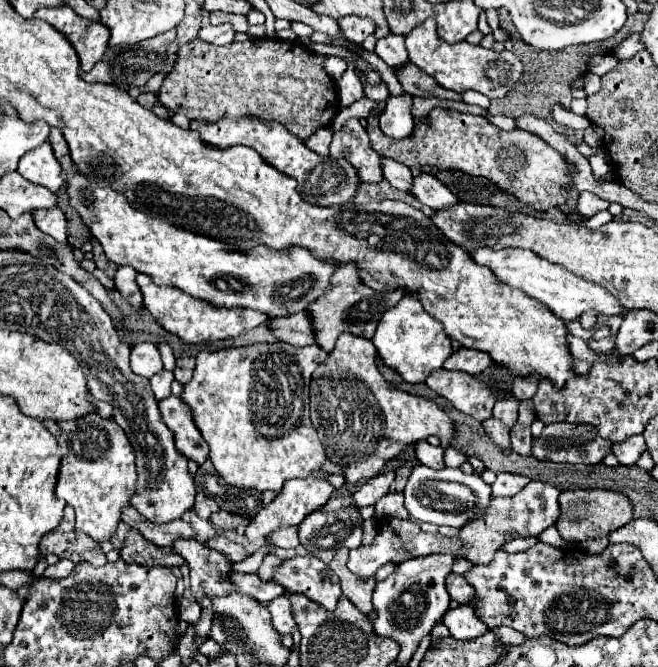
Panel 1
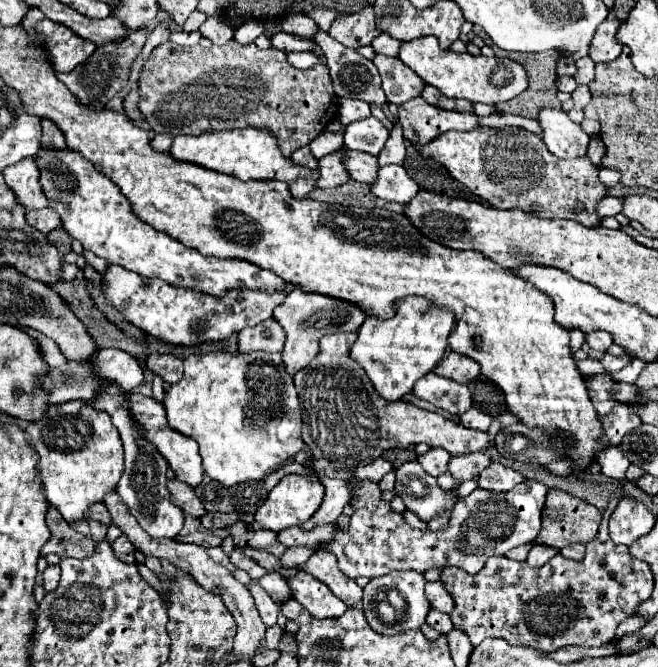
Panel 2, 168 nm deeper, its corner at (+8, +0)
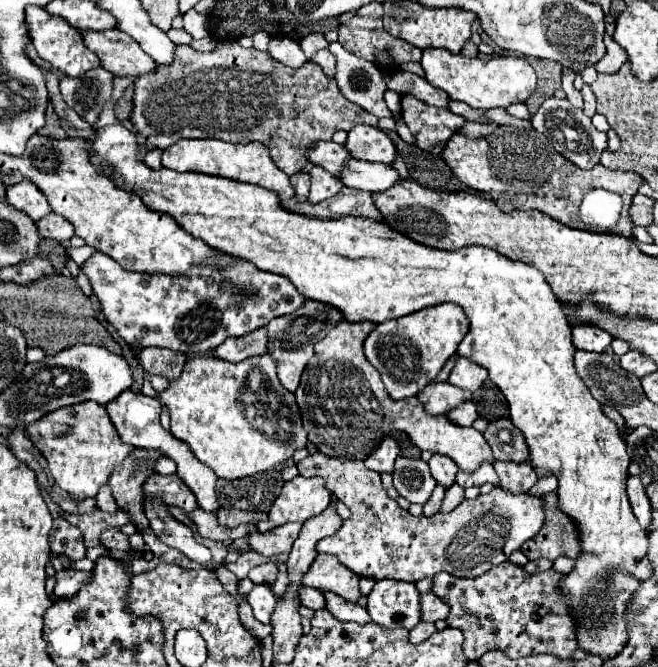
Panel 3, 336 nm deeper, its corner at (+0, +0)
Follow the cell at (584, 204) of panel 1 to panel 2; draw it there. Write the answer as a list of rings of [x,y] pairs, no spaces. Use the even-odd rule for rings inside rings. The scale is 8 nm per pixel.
[[[604,196],[602,200],[598,200],[596,204],[596,212],[600,216],[616,216],[622,210],[622,200],[620,198],[612,198],[612,196]]]

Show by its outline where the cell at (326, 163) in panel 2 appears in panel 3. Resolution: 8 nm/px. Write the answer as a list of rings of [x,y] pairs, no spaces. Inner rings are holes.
[[[316,166],[310,170],[310,204],[320,204],[326,198],[336,196],[342,190],[342,182],[338,182],[336,176],[326,174],[326,170],[318,170]]]

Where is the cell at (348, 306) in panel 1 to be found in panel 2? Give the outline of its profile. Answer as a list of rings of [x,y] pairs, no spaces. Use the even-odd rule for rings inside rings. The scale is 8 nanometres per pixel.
[[[294,286],[294,290],[286,296],[286,300],[274,308],[274,318],[282,324],[286,330],[286,346],[282,352],[282,360],[286,368],[296,374],[300,368],[306,368],[310,360],[316,358],[318,354],[318,340],[326,334],[336,334],[336,332],[356,332],[362,322],[368,318],[366,310],[356,306],[354,302],[346,302],[340,298],[316,294],[316,292],[306,292],[300,286]]]

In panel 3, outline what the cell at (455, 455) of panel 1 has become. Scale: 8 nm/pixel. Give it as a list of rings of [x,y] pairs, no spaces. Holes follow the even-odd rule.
[[[486,464],[486,466],[480,466],[474,474],[462,474],[462,470],[458,472],[458,478],[456,478],[456,484],[460,484],[462,488],[468,488],[468,486],[482,486],[482,484],[494,484],[496,488],[500,486],[500,478],[496,474],[496,470],[492,468],[492,464]]]

